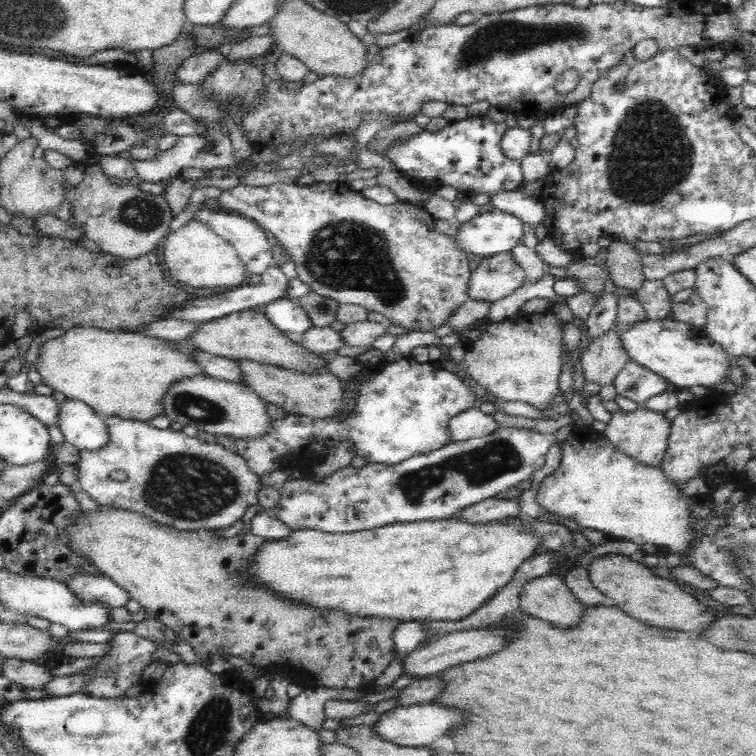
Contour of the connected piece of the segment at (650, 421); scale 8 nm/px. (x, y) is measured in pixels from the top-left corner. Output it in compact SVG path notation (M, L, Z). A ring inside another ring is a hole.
M640 406L633 413L625 414L618 410L610 415L611 419L600 432L606 442L609 442L622 454L630 456L630 459L641 463L642 466L659 466L666 454L667 438L670 432L670 420L664 417L664 413L646 410L645 407Z

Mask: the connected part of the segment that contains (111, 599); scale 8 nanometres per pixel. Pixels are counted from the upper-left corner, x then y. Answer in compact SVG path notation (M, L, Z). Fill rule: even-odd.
M74 573L63 583L69 592L72 592L72 595L80 600L80 603L96 603L108 608L120 608L130 600L124 590L114 584L108 577L100 574Z

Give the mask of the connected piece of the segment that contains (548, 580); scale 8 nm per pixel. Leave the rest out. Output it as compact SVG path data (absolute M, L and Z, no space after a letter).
M548 574L526 581L520 594L521 611L560 628L574 626L580 620L584 608L556 575Z

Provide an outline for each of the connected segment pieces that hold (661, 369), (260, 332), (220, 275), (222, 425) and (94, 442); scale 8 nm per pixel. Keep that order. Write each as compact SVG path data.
M672 318L650 320L630 324L621 334L622 351L630 356L630 361L647 368L666 381L682 387L690 388L694 384L702 384L702 387L710 387L716 380L726 378L726 352L716 345L704 328L694 328Z
M249 309L228 314L223 318L201 323L192 334L185 338L186 342L202 351L230 360L248 359L262 364L269 364L287 369L303 371L320 369L324 360L314 360L306 348L298 347L294 342L286 340L280 332L270 323L270 320L260 312Z
M194 218L171 235L167 235L162 246L162 262L170 278L193 289L211 289L213 286L235 288L246 283L249 276L234 247L210 230L204 222L198 222Z
M200 373L194 378L182 378L162 393L161 407L171 422L195 426L210 434L232 437L260 437L269 429L270 418L264 410L264 400L239 382L226 382Z
M66 399L57 404L55 424L62 438L77 450L100 450L109 440L103 418L84 402Z

